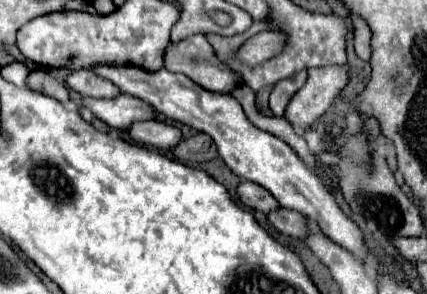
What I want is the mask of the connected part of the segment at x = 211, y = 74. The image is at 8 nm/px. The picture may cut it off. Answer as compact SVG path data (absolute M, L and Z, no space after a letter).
M192 34L180 42L170 42L164 52L164 68L170 72L182 72L190 80L212 92L232 92L238 86L236 78L240 76L240 72L232 70L224 60L216 56L216 50L202 34Z

